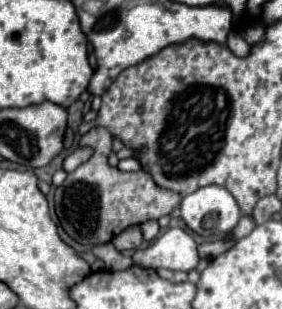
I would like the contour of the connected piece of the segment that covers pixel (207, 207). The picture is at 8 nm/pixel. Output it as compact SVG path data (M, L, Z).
M207 185L181 201L181 217L199 235L229 233L241 219L241 209L231 193L219 185Z

